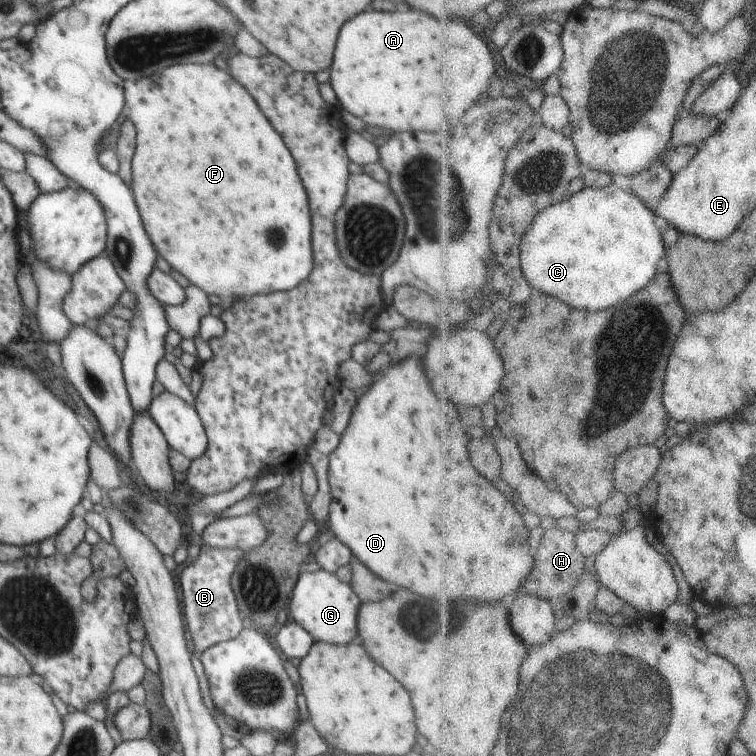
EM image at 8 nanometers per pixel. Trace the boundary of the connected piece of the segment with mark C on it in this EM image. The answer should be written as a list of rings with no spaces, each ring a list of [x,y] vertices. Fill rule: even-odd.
[[[612,183],[606,186],[606,188],[586,187],[572,196],[572,198],[565,199],[540,212],[538,218],[534,220],[532,228],[526,232],[526,236],[522,240],[522,268],[524,268],[526,278],[530,280],[530,284],[532,284],[537,293],[546,293],[550,296],[555,296],[562,300],[562,302],[571,304],[582,310],[600,312],[600,310],[614,308],[620,302],[626,302],[628,298],[638,294],[638,292],[642,292],[644,288],[648,288],[654,282],[654,278],[658,276],[658,272],[663,269],[660,262],[663,261],[662,258],[664,256],[667,256],[667,251],[666,240],[664,240],[664,234],[662,234],[662,230],[658,226],[658,213],[655,209],[651,209],[649,203],[636,195],[633,190],[630,192],[630,190],[624,190],[622,186]]]

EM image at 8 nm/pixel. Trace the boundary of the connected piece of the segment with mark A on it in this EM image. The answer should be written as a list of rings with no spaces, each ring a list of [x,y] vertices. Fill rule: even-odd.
[[[416,10],[396,12],[360,12],[350,18],[336,41],[333,61],[329,68],[331,85],[339,104],[368,126],[386,128],[396,132],[452,132],[470,108],[474,108],[486,96],[496,74],[496,62],[486,42],[468,26],[456,20],[442,20],[426,16]]]

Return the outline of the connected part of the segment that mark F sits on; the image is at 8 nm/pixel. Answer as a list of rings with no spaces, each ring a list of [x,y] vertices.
[[[184,63],[169,66],[152,76],[141,78],[135,82],[124,81],[125,118],[134,123],[136,129],[136,148],[132,158],[132,184],[131,190],[138,206],[138,212],[144,224],[146,234],[150,236],[152,244],[166,262],[178,270],[186,280],[191,282],[208,296],[219,296],[224,302],[244,299],[256,295],[268,295],[296,288],[306,280],[314,268],[314,255],[312,252],[312,217],[308,202],[308,194],[302,186],[298,174],[296,161],[282,137],[274,130],[273,125],[266,118],[261,108],[256,104],[254,97],[238,84],[228,71],[216,67],[214,63],[198,64]]]

